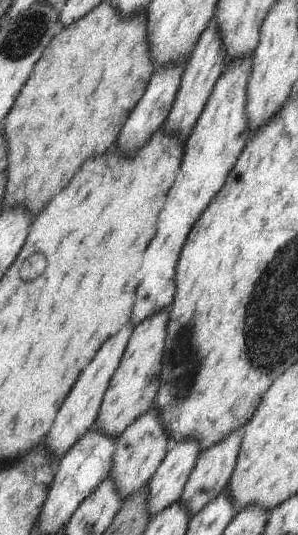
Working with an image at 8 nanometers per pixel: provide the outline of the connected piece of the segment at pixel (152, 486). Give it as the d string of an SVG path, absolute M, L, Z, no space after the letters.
M195 439L172 443L147 484L147 509L151 517L179 502L199 452L199 444Z

